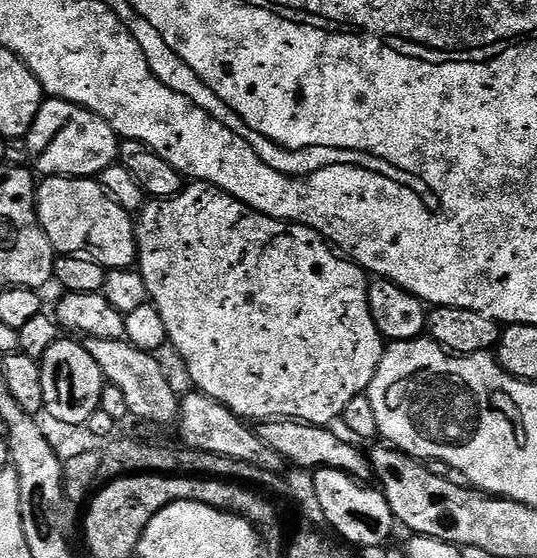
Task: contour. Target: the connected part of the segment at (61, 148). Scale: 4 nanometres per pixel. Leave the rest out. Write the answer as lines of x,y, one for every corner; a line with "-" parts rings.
48,97
26,136
30,165
43,178
95,178
105,168
116,165
120,137
101,116
85,106
63,98

